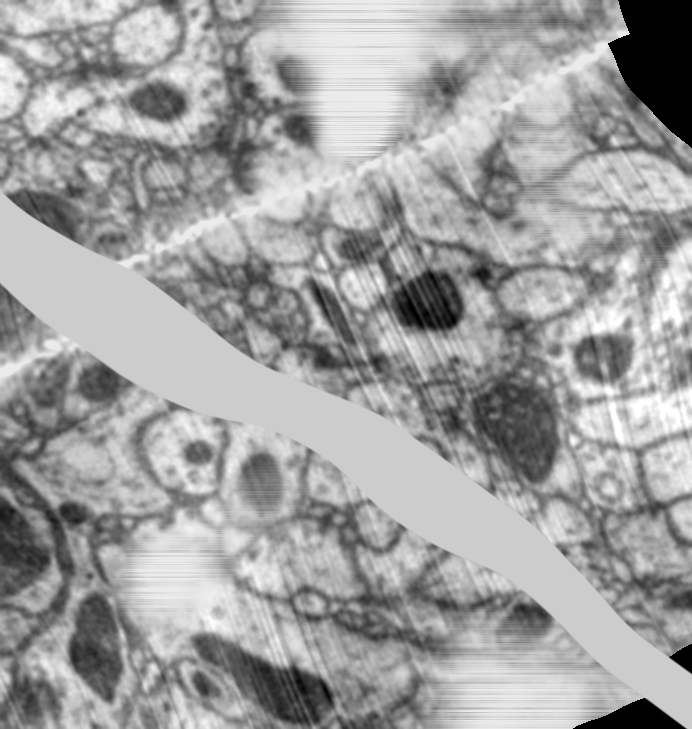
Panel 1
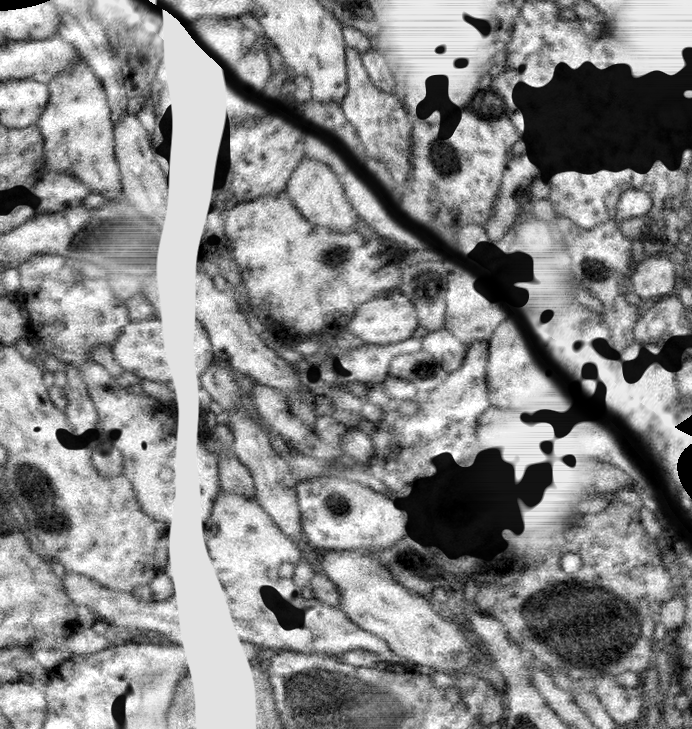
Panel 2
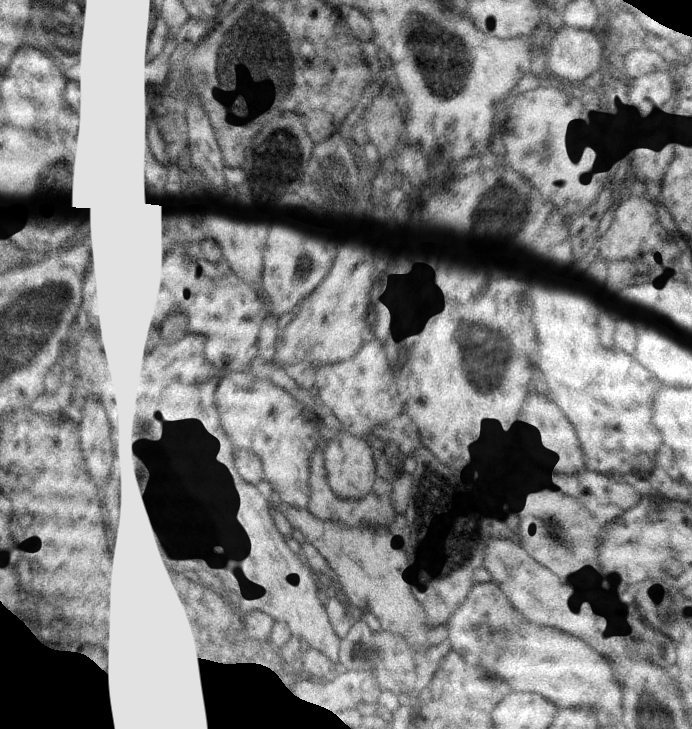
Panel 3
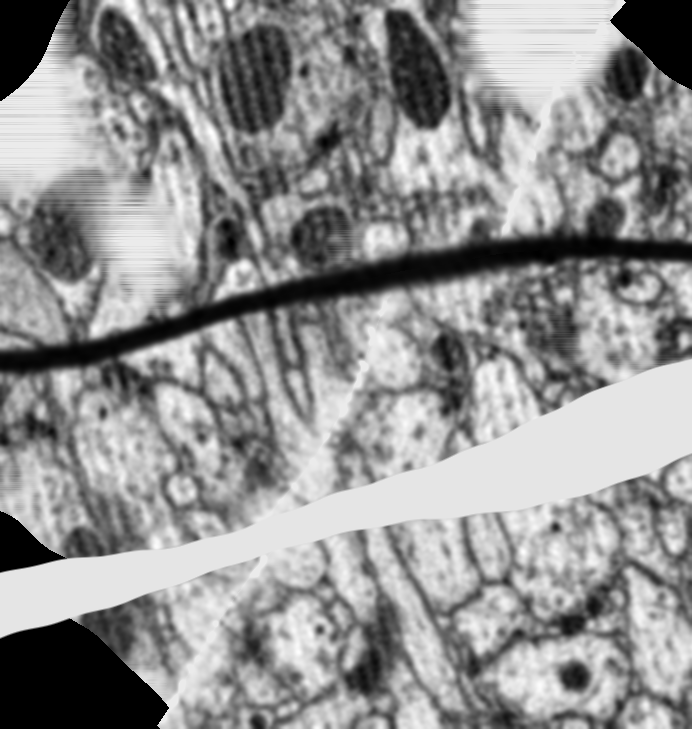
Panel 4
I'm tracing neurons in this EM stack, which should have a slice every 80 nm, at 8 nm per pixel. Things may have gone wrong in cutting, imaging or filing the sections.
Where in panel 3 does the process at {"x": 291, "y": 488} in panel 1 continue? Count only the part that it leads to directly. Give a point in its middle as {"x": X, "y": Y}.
{"x": 338, "y": 314}

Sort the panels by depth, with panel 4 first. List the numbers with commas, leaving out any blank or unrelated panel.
4, 2, 3, 1

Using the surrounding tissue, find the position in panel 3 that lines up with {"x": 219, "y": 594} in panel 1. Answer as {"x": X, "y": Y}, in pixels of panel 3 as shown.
{"x": 196, "y": 389}

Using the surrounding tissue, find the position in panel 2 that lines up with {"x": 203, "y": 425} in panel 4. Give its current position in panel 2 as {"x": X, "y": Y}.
{"x": 170, "y": 473}

